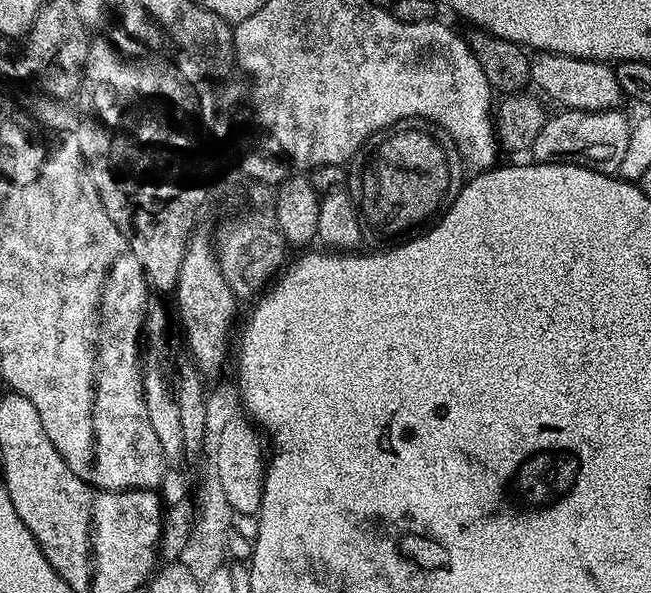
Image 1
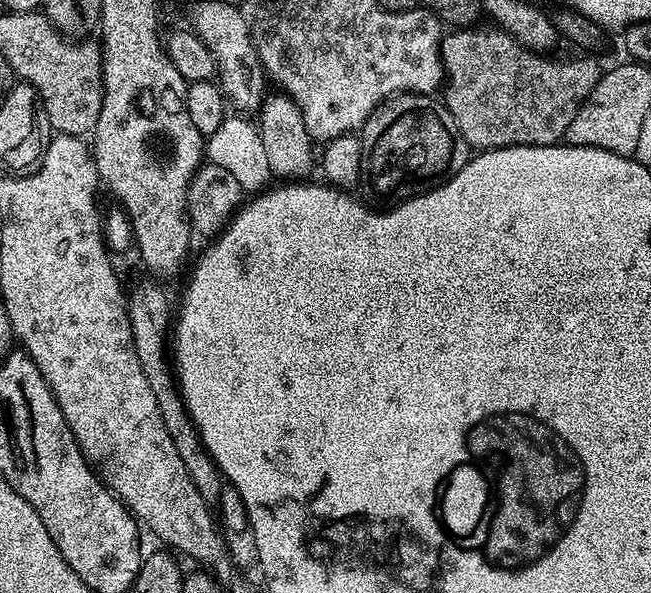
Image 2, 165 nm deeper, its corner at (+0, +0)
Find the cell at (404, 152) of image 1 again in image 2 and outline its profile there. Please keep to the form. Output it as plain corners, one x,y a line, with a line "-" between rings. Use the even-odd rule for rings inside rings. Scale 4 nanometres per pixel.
401,92
398,96
392,96
389,100
384,100
375,108
370,114
370,118
364,123
364,127
359,129
358,135
362,142
362,170
360,171
360,178
362,181
362,188
365,188
370,195
376,200
381,200
381,205
395,206
401,204
404,200
409,200
412,196
420,196
424,192
429,192
430,189
444,184
454,174
458,174
458,170
465,168
470,159
470,149
466,138
462,138
462,130
458,126
458,122
450,114
448,107
439,99
433,98
428,94
421,94
419,92

